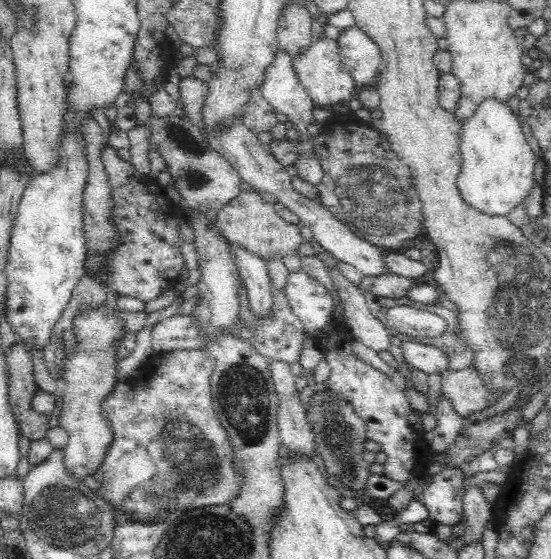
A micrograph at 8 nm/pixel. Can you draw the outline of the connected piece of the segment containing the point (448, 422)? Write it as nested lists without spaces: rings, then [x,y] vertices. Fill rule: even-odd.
[[[441,396],[439,404],[433,415],[436,419],[436,426],[426,434],[422,434],[427,449],[437,454],[443,454],[447,445],[457,437],[463,429],[465,418],[461,417],[451,406],[451,402]]]

